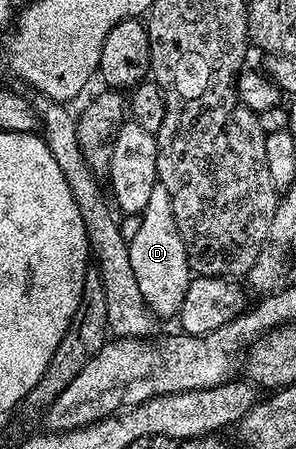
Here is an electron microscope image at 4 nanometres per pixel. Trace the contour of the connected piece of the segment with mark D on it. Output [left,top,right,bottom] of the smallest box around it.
[128,183,190,318]

